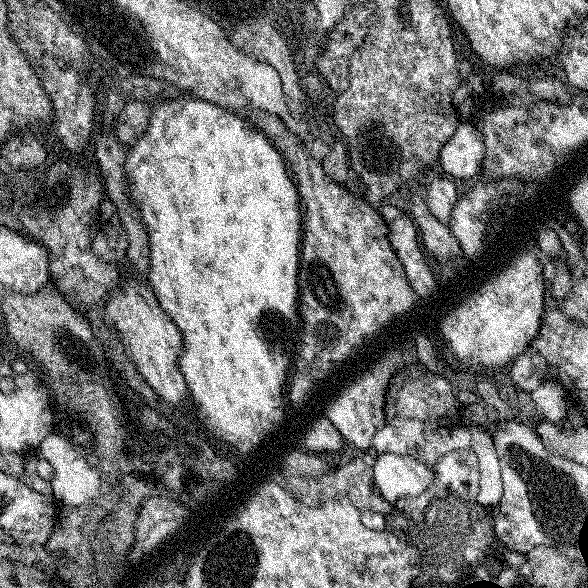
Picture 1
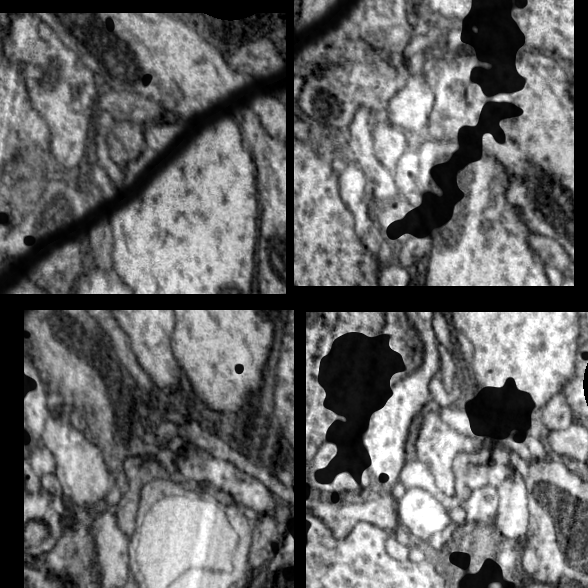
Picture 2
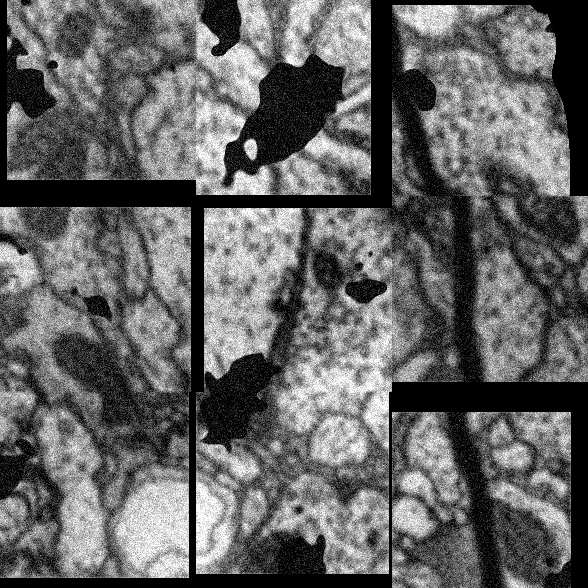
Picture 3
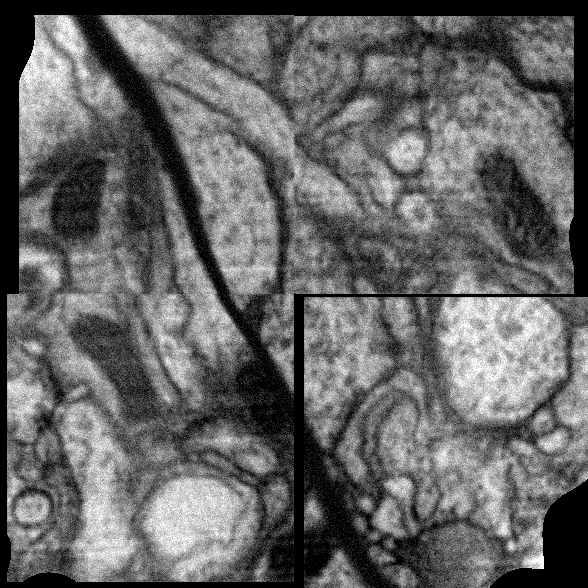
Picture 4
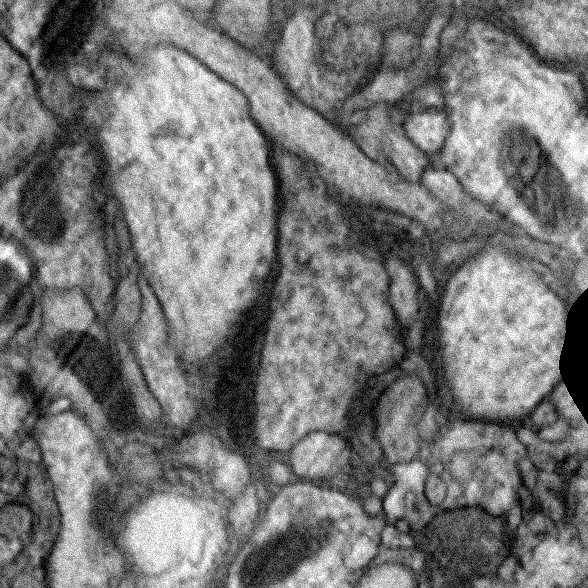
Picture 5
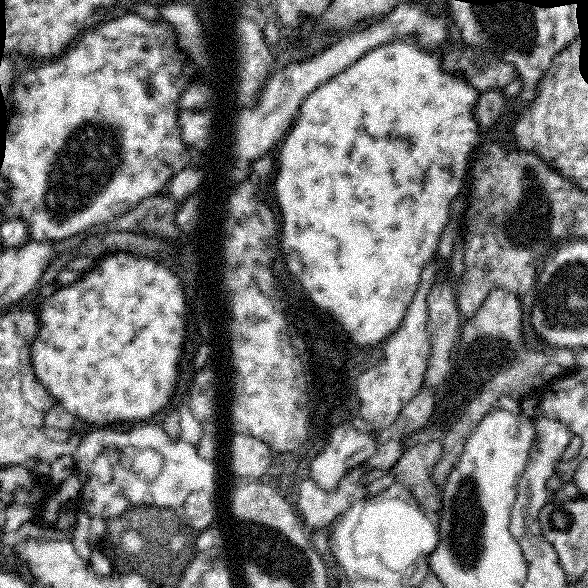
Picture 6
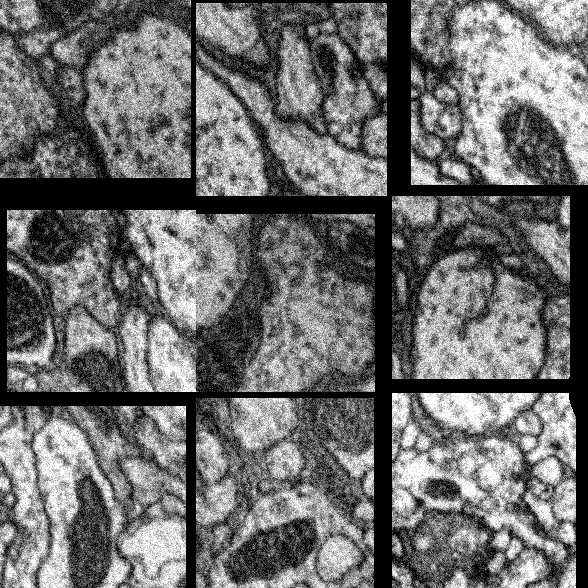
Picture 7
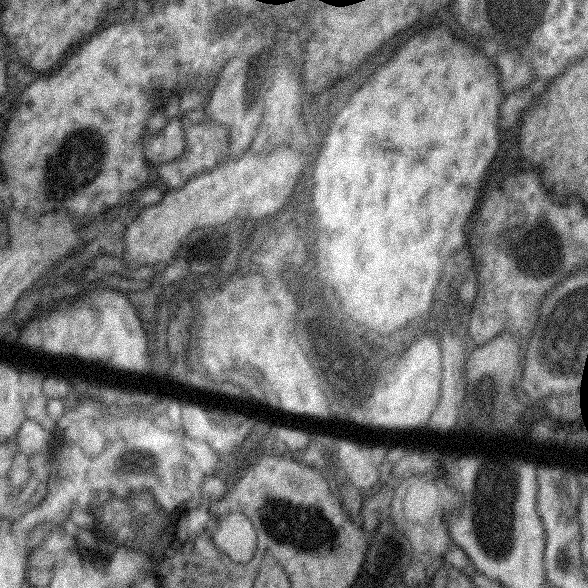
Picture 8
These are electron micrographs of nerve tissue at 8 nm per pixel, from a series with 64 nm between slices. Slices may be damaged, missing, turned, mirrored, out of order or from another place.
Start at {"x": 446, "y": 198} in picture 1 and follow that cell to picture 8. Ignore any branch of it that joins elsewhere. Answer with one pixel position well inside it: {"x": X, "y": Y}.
{"x": 207, "y": 145}

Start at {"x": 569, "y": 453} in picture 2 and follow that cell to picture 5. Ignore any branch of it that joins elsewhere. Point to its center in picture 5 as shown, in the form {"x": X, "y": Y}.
{"x": 556, "y": 432}

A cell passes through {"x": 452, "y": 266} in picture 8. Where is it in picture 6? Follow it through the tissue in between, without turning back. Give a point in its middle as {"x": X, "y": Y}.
{"x": 385, "y": 388}

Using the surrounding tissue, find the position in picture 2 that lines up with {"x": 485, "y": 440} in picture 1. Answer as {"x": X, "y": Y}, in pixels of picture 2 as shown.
{"x": 514, "y": 476}

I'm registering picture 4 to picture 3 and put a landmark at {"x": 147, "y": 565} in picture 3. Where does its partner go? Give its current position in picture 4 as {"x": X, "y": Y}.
{"x": 175, "y": 559}

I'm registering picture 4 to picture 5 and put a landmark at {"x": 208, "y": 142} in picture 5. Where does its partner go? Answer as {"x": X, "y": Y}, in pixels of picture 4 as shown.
{"x": 203, "y": 171}

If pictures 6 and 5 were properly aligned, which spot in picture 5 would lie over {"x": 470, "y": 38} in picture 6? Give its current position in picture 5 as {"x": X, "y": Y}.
{"x": 102, "y": 37}

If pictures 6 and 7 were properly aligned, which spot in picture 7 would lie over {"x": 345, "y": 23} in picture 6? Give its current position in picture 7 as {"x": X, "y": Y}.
{"x": 204, "y": 25}

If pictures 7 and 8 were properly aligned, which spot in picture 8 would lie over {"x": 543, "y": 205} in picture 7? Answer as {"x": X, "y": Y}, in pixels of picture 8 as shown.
{"x": 24, "y": 230}

